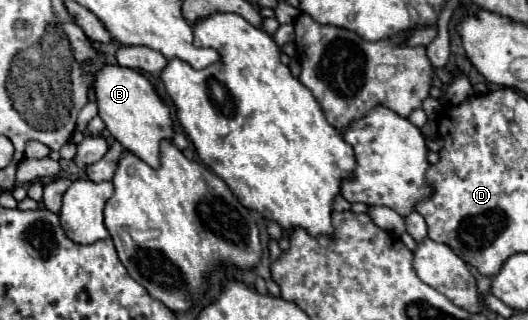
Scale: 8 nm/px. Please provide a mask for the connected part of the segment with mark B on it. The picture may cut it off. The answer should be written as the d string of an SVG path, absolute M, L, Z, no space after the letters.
M86 63L84 69L96 75L94 89L98 115L106 123L112 137L120 141L126 151L142 157L148 165L158 165L158 145L162 143L162 137L174 135L174 123L170 117L170 107L158 95L156 87L138 71L120 65L104 65L102 69L96 69L92 63Z

